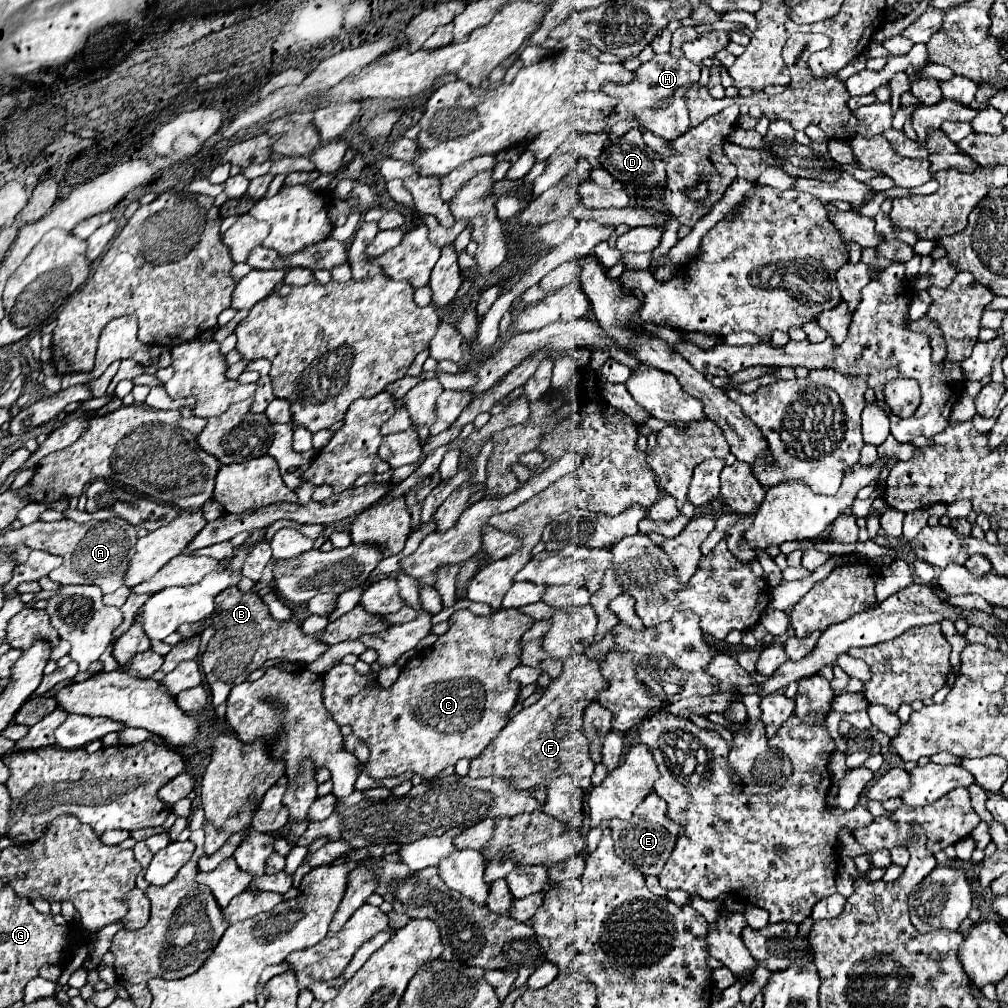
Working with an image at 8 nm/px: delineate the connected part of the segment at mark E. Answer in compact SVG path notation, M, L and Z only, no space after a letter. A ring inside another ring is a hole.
M649 792L647 798L633 812L631 820L609 820L609 830L615 840L615 852L623 860L631 862L645 876L647 874L657 876L663 870L665 862L669 860L679 838L679 830L683 830L683 826L673 822L667 816L667 804L655 792Z

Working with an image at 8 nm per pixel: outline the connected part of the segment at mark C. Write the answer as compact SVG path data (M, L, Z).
M463 608L463 610L457 610L455 614L451 614L449 618L449 630L437 638L437 642L431 646L431 648L425 648L425 650L419 650L411 662L405 664L405 668L401 670L401 676L397 678L397 682L391 686L391 688L381 688L381 686L375 686L375 690L367 690L367 686L363 686L363 676L355 670L355 666L351 664L337 664L333 666L325 676L323 676L323 702L325 702L325 708L331 712L333 720L343 726L343 724L349 724L353 728L353 734L357 734L367 746L369 746L369 760L365 764L367 772L371 778L375 780L383 780L383 778L393 778L393 776L399 776L399 774L405 774L405 772L413 772L413 774L419 774L423 776L425 780L431 780L435 778L445 766L453 766L457 764L461 758L479 758L483 754L483 750L497 738L497 734L507 726L509 722L509 712L511 708L517 704L517 696L519 696L519 690L521 686L517 682L511 682L509 680L509 672L517 666L517 652L519 652L519 640L521 636L535 624L535 620L515 608L511 610L497 610L495 614L491 614L489 618L487 616L477 616L473 614L471 610Z

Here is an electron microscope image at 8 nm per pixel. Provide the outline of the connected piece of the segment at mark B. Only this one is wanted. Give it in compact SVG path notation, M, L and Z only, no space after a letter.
M237 586L223 590L217 598L219 614L215 618L217 634L211 638L205 654L201 656L201 668L207 676L211 688L211 704L219 706L227 700L231 686L245 682L247 676L263 666L267 660L287 660L287 662L313 662L329 646L305 636L295 622L279 622L271 618L269 608L263 604L259 594L241 592Z

